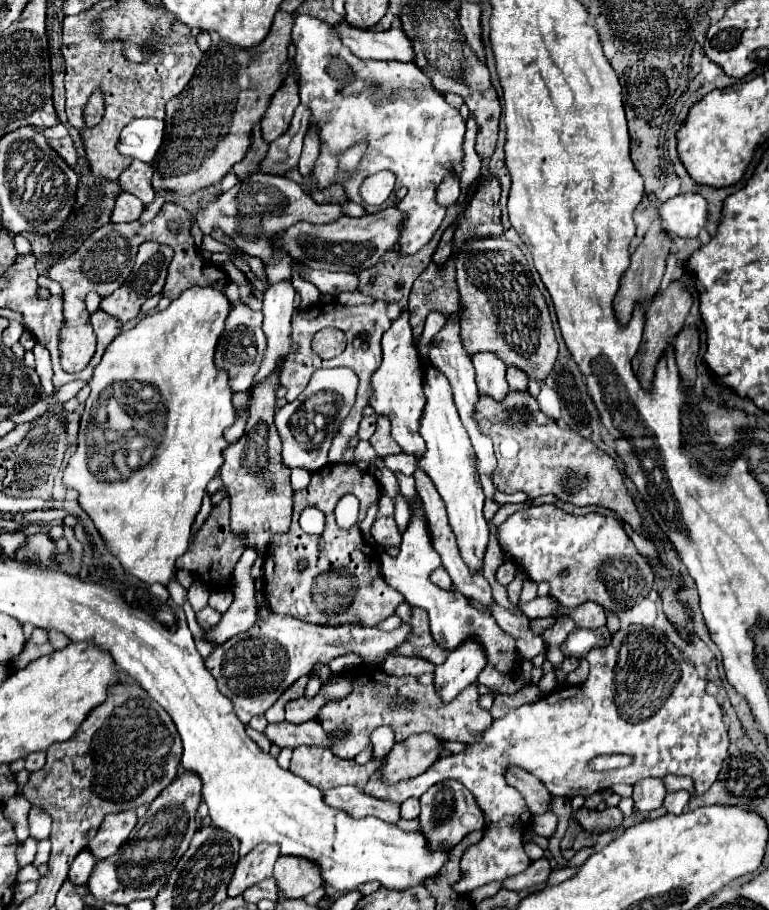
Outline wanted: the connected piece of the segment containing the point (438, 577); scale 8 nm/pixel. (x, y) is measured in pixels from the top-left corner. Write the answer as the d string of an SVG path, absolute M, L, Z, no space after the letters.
M437 568L437 570L431 574L431 580L437 582L437 586L443 588L443 590L451 590L451 588L453 588L451 578L449 578L449 574L447 574L445 568Z

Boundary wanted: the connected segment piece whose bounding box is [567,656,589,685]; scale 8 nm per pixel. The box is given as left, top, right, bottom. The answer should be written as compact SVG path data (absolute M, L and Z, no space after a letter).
M585 656L583 658L579 658L579 667L569 673L567 677L567 683L571 685L577 685L585 682L585 678L588 677L589 674L589 664L587 660L585 660Z

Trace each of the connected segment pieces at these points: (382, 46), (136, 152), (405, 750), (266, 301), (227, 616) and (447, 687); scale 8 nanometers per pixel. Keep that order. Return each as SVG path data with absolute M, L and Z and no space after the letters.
M341 20L335 30L341 34L343 44L363 60L413 60L413 44L405 38L401 28L391 28L387 32L365 32L349 26Z
M137 118L129 122L119 140L119 152L141 162L153 162L161 148L165 134L165 122L157 118Z
M417 734L395 744L383 766L385 782L395 784L399 780L423 774L437 758L441 758L443 744L445 740L433 738L433 734Z
M291 282L271 284L263 298L263 332L267 336L267 352L261 362L261 370L255 376L255 382L261 382L269 376L279 360L283 360L291 350L291 316L293 316L293 298L295 288Z
M245 550L241 560L237 562L235 568L235 578L233 578L233 604L229 610L223 614L221 622L207 632L207 638L223 644L231 636L249 630L253 622L257 622L257 600L255 600L255 586L253 578L249 576L249 568L257 558L257 550Z
M469 638L469 642L463 642L461 646L457 646L457 650L451 650L449 656L447 656L447 660L441 666L435 668L435 682L433 684L435 684L437 692L441 694L441 698L445 702L449 702L465 686L475 684L477 678L479 678L479 674L481 674L481 670L485 668L485 662L487 662L487 658L485 658L485 650L481 650L481 642L473 642L473 638Z

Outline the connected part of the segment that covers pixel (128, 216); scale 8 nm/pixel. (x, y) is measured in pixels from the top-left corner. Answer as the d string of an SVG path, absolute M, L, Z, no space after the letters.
M121 192L121 196L117 198L111 220L113 222L135 222L135 220L139 220L143 208L145 208L145 204L135 194Z

